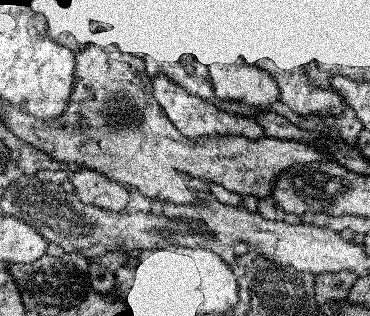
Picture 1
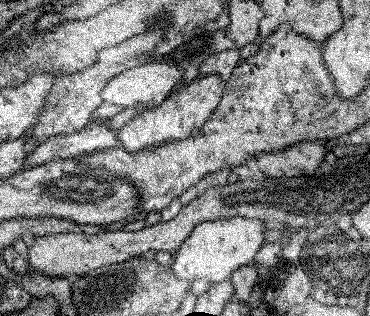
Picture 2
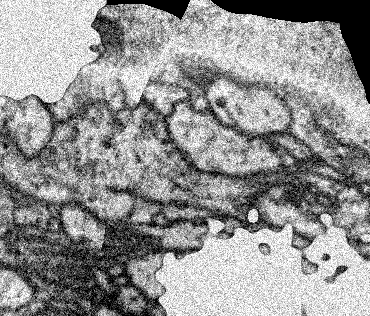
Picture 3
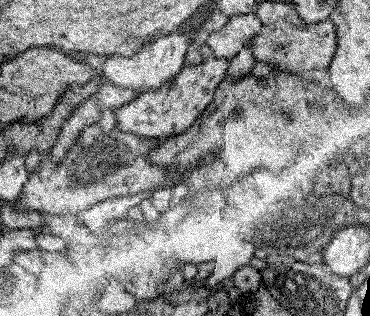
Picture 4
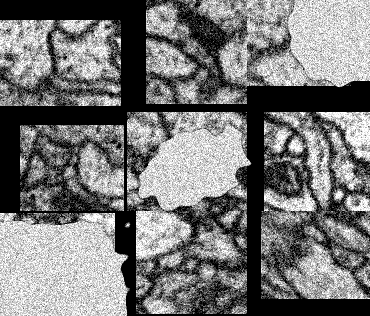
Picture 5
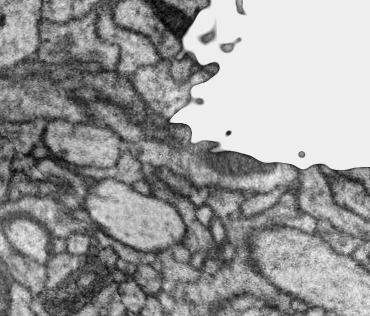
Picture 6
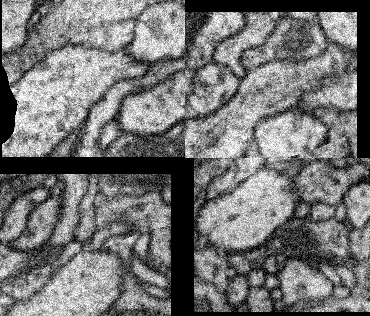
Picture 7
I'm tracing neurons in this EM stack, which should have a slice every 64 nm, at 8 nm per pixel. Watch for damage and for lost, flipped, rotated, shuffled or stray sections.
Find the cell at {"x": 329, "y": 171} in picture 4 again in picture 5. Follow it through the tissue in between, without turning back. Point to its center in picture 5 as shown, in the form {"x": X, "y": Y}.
{"x": 40, "y": 170}

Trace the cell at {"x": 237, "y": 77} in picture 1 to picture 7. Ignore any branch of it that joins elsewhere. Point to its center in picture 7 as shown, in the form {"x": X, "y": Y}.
{"x": 165, "y": 31}

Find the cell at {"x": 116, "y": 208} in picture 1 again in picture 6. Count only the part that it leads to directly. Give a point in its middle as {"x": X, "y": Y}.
{"x": 85, "y": 145}

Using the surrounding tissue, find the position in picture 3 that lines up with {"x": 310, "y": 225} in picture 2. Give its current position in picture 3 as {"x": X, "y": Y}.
{"x": 78, "y": 299}

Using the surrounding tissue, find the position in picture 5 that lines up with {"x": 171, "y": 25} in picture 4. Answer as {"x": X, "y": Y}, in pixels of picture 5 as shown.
{"x": 234, "y": 36}

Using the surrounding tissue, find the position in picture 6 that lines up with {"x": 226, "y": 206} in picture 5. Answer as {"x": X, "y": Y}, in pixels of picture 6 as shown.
{"x": 220, "y": 202}

